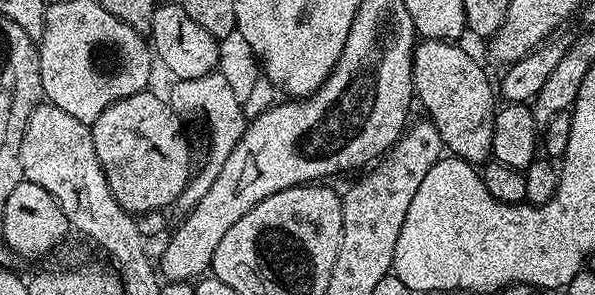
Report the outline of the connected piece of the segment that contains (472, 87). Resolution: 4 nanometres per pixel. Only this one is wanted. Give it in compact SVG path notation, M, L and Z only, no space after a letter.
M420 39L412 50L412 86L415 98L438 129L445 148L457 159L483 165L492 159L497 96L493 80L492 83L488 80L487 73L460 45L447 39Z

